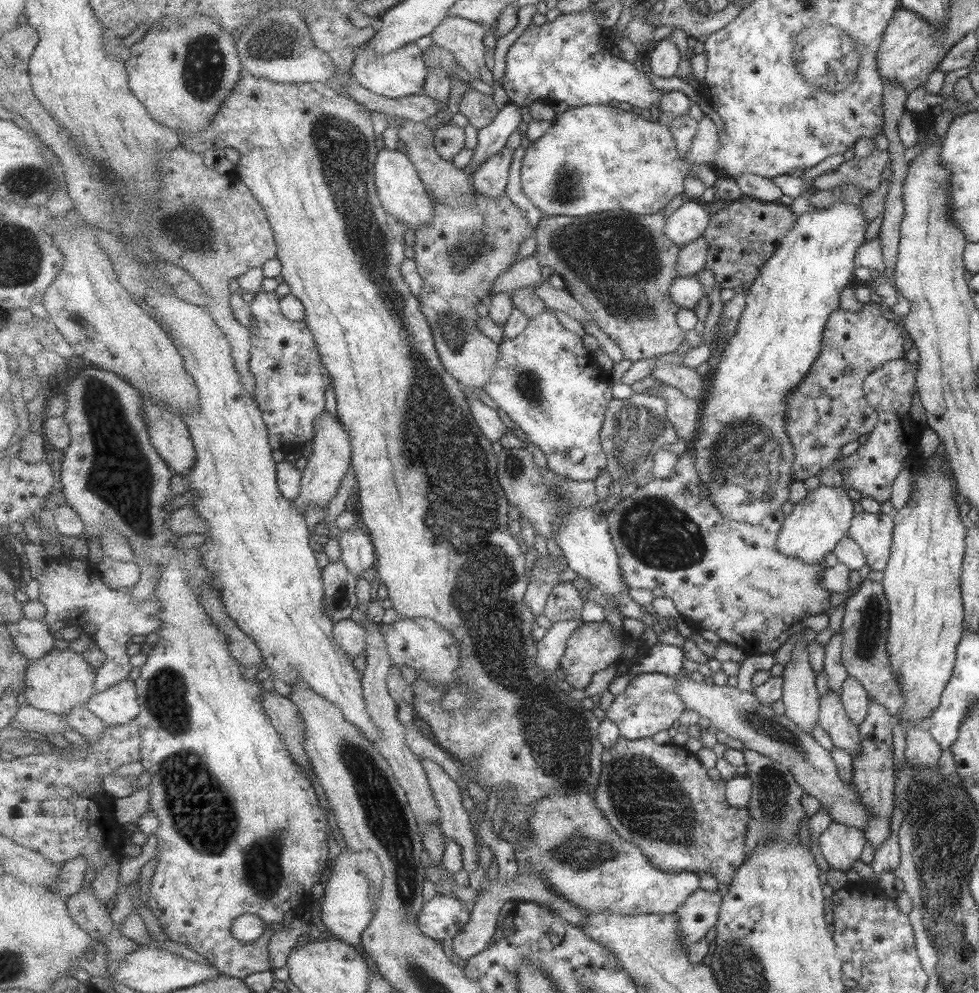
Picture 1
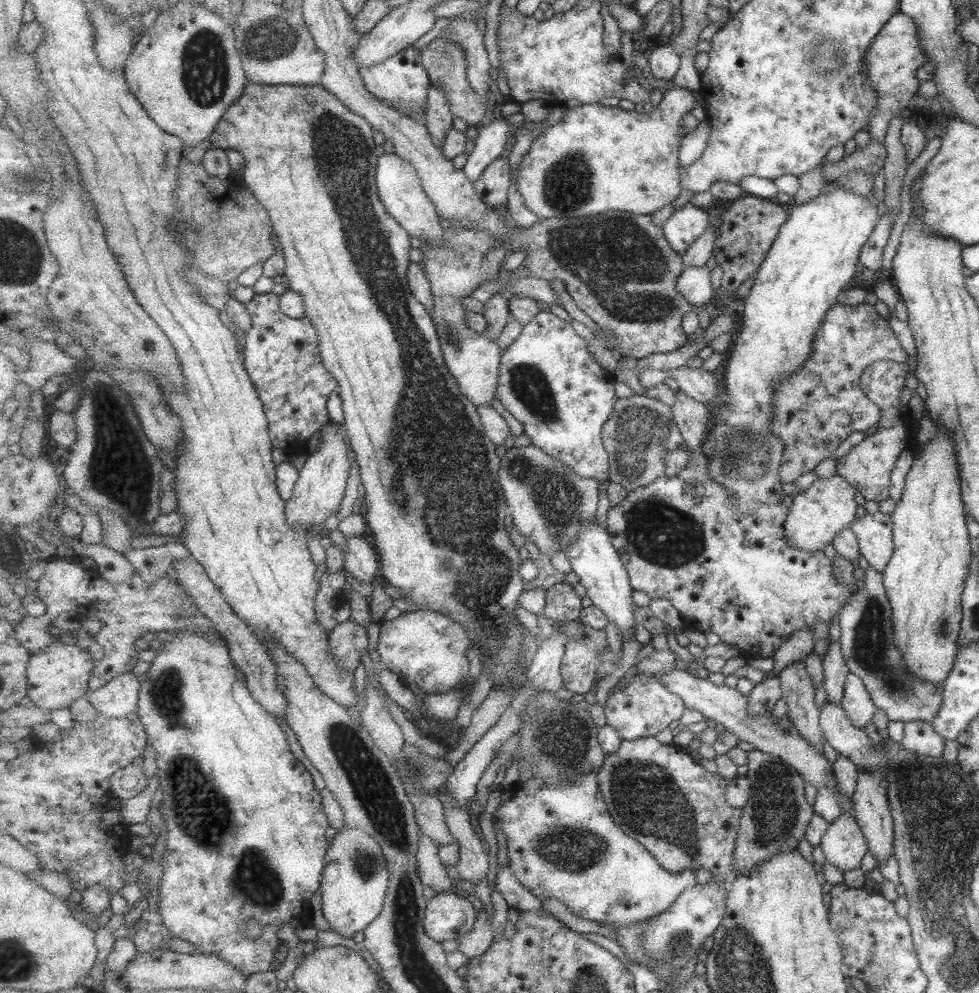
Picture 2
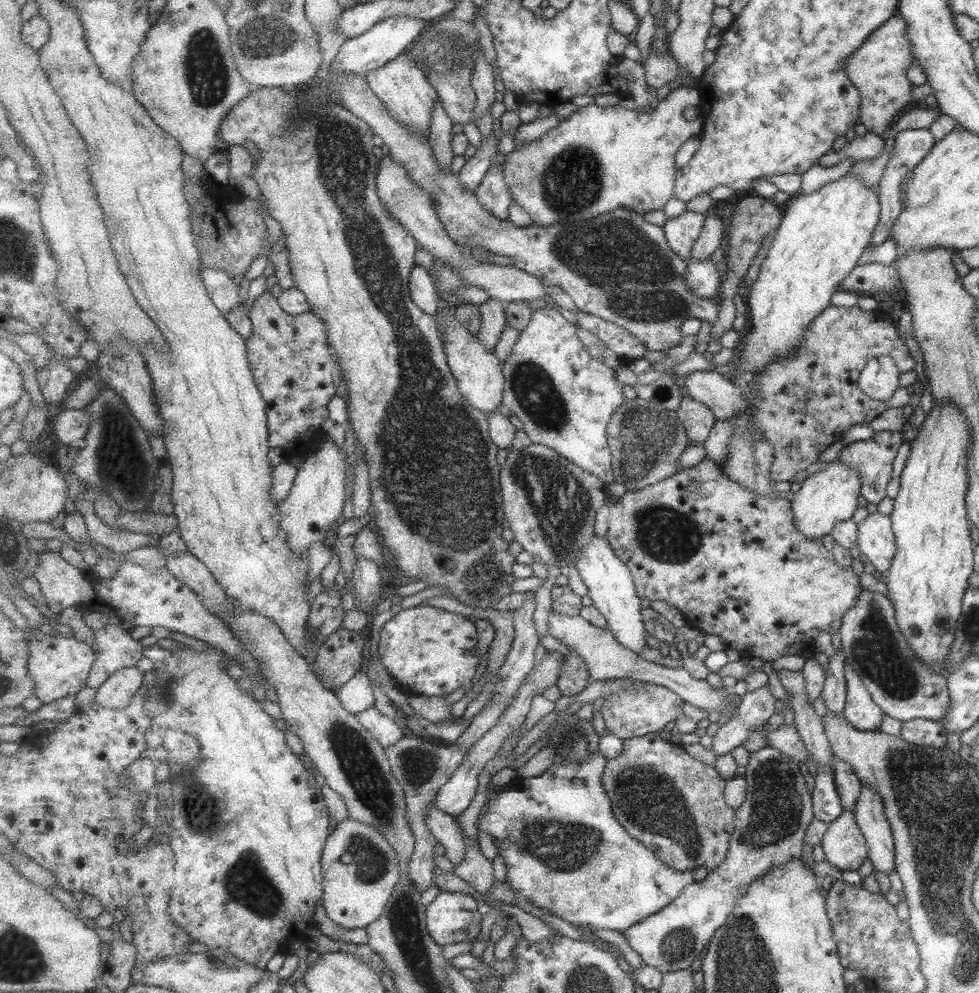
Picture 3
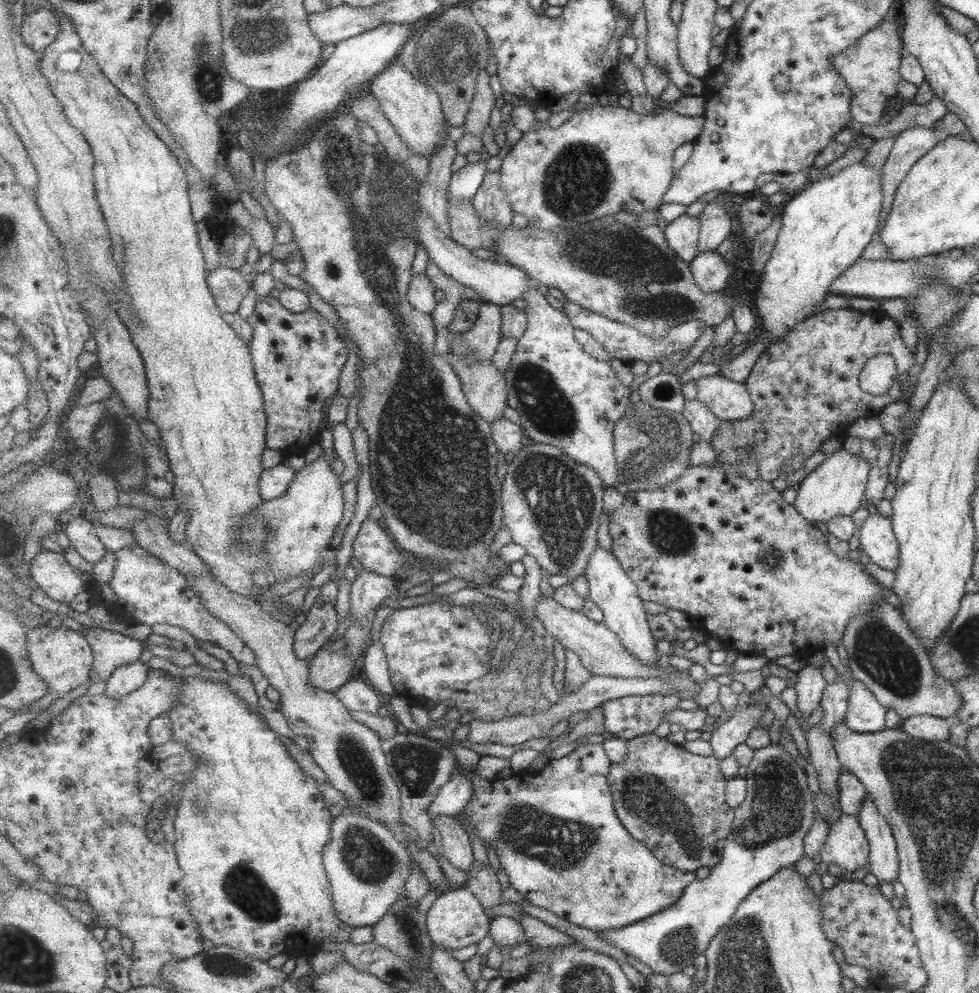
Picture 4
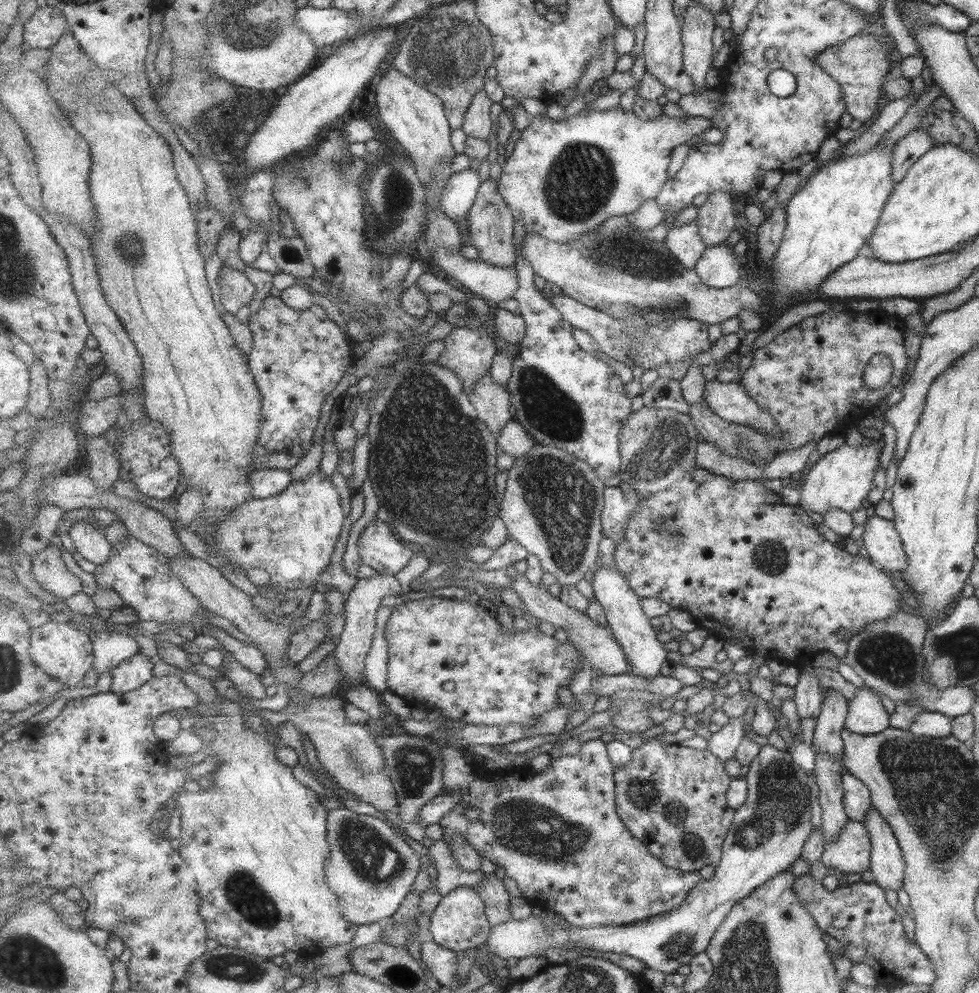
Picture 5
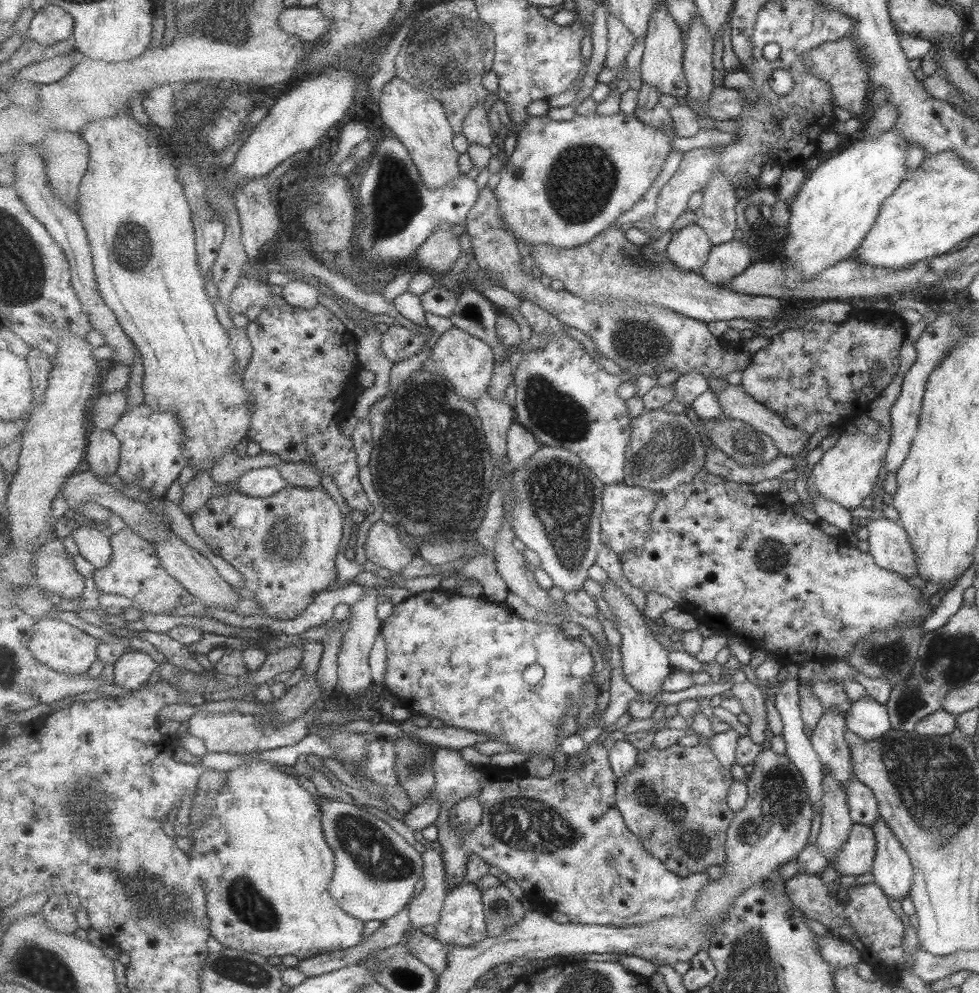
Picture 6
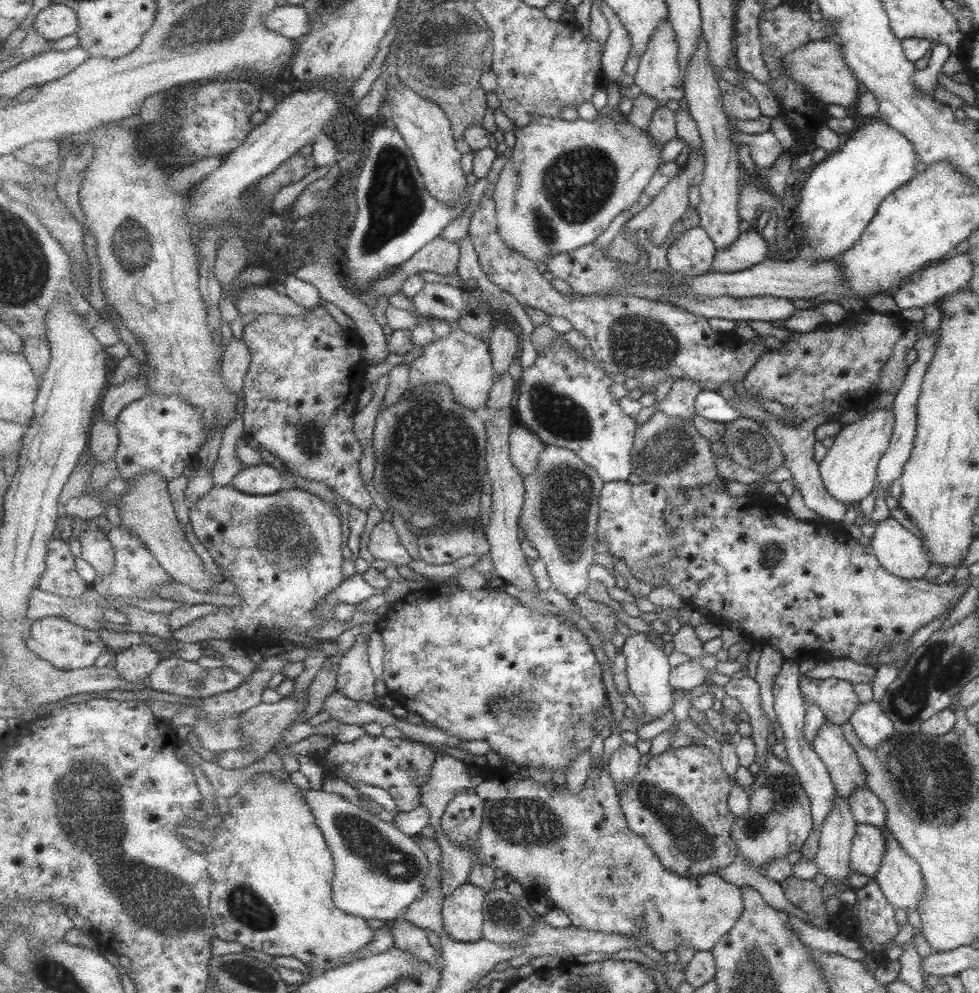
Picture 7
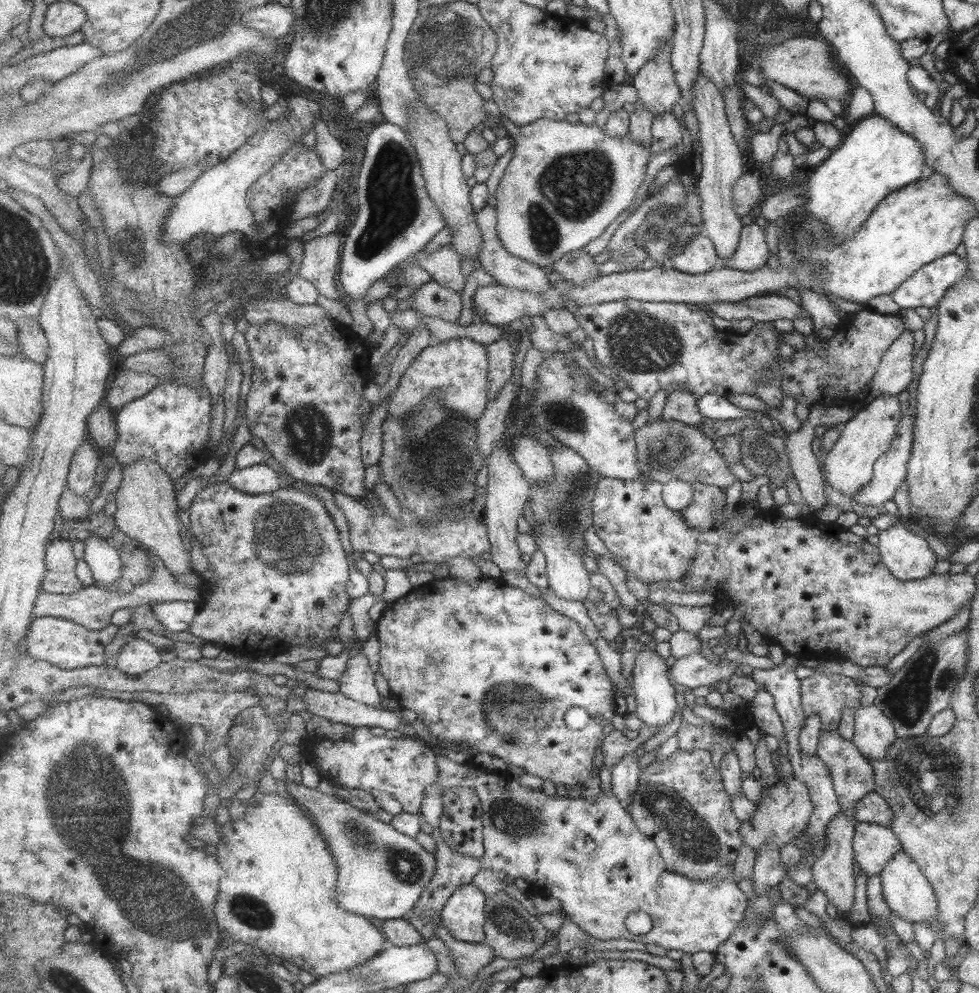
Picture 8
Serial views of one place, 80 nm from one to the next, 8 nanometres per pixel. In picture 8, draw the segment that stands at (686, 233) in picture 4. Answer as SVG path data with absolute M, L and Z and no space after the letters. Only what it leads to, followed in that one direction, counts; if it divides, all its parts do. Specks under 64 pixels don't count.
M705 233L696 234L681 253L670 258L673 267L687 274L705 274L720 267L716 245Z

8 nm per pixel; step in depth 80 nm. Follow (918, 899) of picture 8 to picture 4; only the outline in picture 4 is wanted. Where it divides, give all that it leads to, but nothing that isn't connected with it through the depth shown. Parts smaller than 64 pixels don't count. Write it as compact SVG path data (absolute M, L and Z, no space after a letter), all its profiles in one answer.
M867 794L863 797L856 817L868 839L869 873L878 881L884 880L892 884L893 879L898 879L899 858L891 826L880 815L873 799Z

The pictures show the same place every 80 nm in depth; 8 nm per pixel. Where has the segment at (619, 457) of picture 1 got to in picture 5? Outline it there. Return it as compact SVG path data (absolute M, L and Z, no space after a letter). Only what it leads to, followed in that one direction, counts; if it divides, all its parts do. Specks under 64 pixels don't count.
M647 408L632 412L621 430L621 479L643 497L671 489L675 482L695 472L701 434L688 414Z

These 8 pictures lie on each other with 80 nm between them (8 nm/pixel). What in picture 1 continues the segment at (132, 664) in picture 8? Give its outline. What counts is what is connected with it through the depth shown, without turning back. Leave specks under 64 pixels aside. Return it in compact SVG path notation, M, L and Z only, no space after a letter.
M125 679L105 692L98 692L88 703L89 710L108 726L120 726L136 720L141 706L134 681Z

